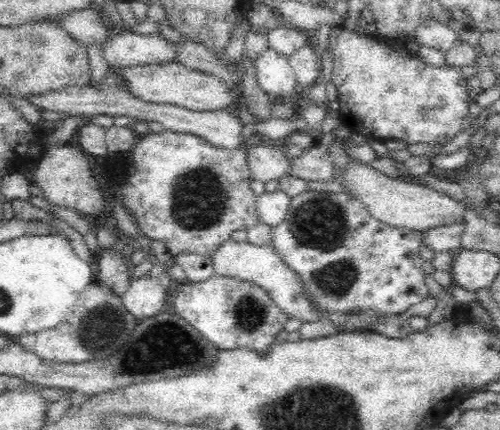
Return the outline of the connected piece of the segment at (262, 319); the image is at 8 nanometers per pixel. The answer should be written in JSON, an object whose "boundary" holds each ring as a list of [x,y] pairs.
{"boundary":[[[214,275],[204,282],[190,283],[184,281],[176,285],[174,293],[174,312],[184,318],[188,324],[192,324],[208,342],[218,347],[250,347],[250,349],[264,350],[271,342],[274,342],[278,332],[284,330],[289,317],[268,296],[268,293],[259,286],[244,279],[230,278],[228,275]]]}

